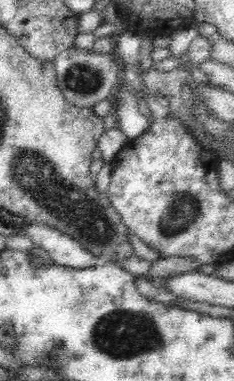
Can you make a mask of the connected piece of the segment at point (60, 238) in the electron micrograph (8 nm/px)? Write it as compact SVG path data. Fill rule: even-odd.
M43 222L26 225L24 233L32 239L34 246L49 252L50 259L60 266L83 269L100 262L93 252L86 250L77 240Z

